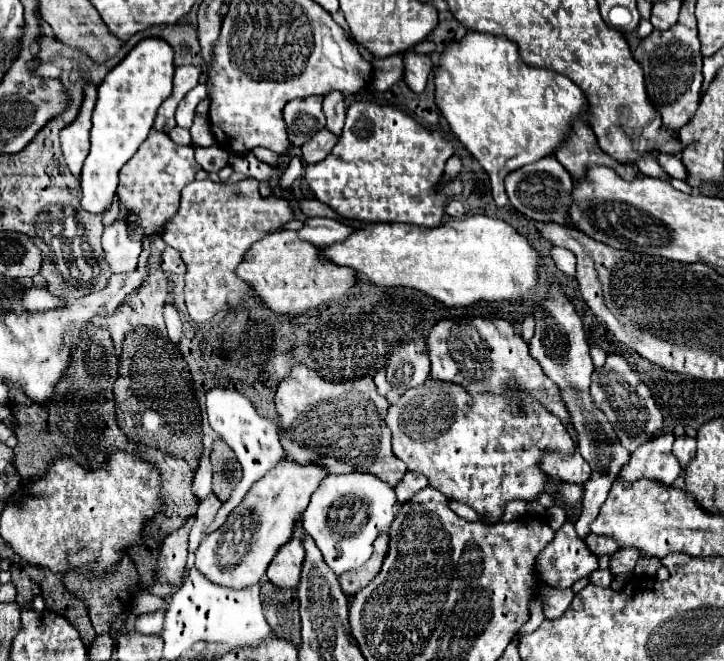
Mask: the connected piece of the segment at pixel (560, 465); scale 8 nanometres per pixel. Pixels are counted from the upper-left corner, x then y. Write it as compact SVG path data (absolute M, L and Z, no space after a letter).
M578 445L574 449L574 453L570 453L568 457L564 457L562 453L556 453L556 451L546 453L540 461L540 469L550 473L548 477L552 477L552 479L558 477L560 481L572 481L572 483L584 483L590 477L590 465L580 455Z

